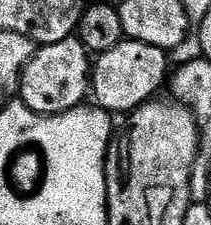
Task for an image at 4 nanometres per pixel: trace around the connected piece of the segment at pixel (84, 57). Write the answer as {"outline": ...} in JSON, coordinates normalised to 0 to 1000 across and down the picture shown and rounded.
{"outline":[[[365,169],[204,196],[104,316],[100,458],[199,516],[280,516],[374,476],[436,391],[436,249]]]}

